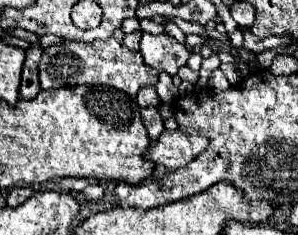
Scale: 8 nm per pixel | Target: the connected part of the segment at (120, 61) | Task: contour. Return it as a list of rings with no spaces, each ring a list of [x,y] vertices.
[[[123,31],[111,35],[105,41],[81,43],[81,41],[65,41],[61,47],[47,47],[39,65],[39,81],[41,89],[53,87],[71,87],[71,85],[109,85],[121,89],[129,97],[135,97],[139,87],[155,85],[159,71],[145,67],[139,53],[131,53],[123,43]]]

